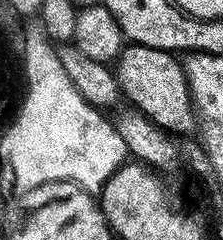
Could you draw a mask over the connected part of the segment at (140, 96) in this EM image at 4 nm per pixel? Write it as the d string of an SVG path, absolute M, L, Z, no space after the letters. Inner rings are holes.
M135 43L125 44L114 65L115 77L123 100L145 113L159 129L169 134L188 133L197 128L198 118L192 104L190 87L181 58L165 49Z

